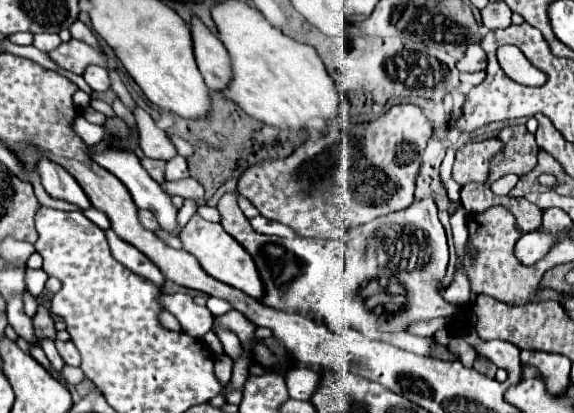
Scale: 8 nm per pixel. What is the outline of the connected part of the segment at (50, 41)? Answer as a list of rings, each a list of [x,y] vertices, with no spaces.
[[[33,34],[33,46],[39,48],[41,52],[51,52],[61,44],[61,38],[57,34]]]

